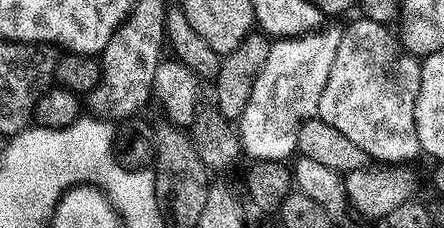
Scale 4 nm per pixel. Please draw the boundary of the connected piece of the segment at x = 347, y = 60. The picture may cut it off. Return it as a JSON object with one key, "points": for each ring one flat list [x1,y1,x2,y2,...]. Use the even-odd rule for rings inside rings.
{"points":[[358,17,344,27,333,68,319,97,317,118,358,145,371,160,399,165,421,154,414,106,421,88,421,62,405,51,387,24]]}

